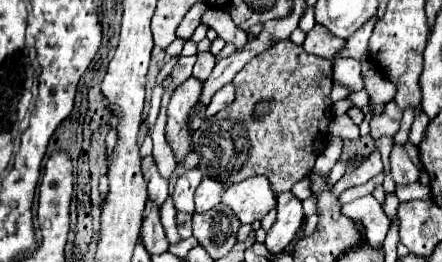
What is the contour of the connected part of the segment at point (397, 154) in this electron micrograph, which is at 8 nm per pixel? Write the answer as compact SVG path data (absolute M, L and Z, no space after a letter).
M394 144L392 154L390 154L390 166L392 166L392 178L396 184L412 184L418 180L420 170L412 164L402 144Z

